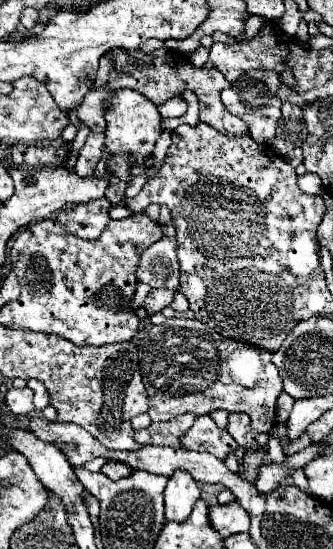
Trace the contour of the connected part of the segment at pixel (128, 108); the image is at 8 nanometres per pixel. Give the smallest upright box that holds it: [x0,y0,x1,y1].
[106,90,162,164]

